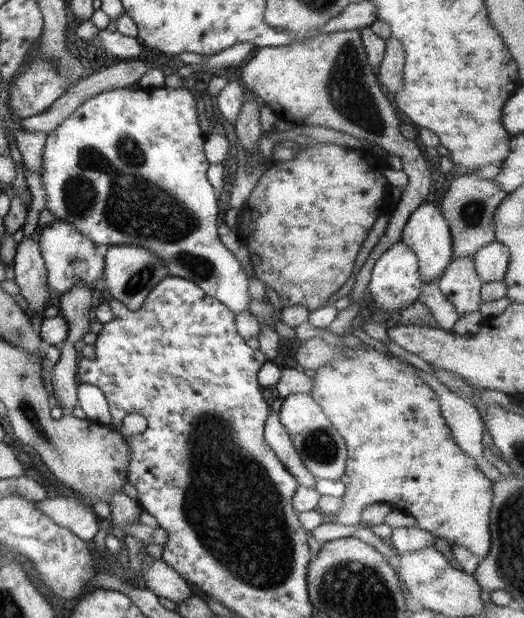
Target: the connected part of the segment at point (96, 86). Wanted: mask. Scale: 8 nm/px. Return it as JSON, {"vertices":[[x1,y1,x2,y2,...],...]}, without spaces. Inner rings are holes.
{"vertices":[[115,61,112,66,107,66,100,72,93,73,86,78,78,80,74,86,70,86,66,92,53,101,44,112,32,115,20,120,21,129,30,132,40,132,47,134,49,131,56,129,57,125,60,125,61,121,64,121,80,103,88,101,90,97,94,97,96,93,102,93,102,91,111,89,122,89,128,87,130,84,139,83,142,75,148,69,146,63,142,61]]}

